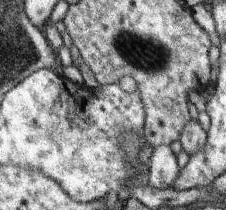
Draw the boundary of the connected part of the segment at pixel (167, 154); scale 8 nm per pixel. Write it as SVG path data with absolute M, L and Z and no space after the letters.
M169 145L153 148L148 168L148 185L157 189L170 188L180 172L177 158Z

